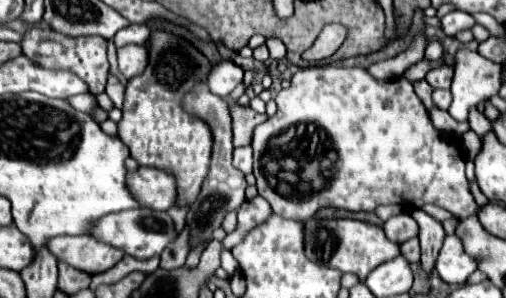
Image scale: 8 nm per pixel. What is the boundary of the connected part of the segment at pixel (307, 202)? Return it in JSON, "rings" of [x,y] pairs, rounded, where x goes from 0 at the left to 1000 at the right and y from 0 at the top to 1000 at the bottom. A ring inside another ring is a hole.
{"rings":[[[646,215],[599,228],[579,248],[575,289],[555,302],[543,342],[543,389],[528,396],[504,430],[496,483],[504,517],[500,584],[508,597],[512,658],[536,685],[543,718],[599,745],[642,691],[706,711],[741,705],[757,685],[796,685],[808,698],[860,685],[887,705],[907,738],[919,738],[943,705],[943,685],[927,644],[927,611],[919,597],[919,530],[911,490],[903,490],[899,510],[895,463],[887,477],[887,450],[879,436],[864,436],[852,416],[848,376],[824,329],[808,268],[741,268],[721,228],[674,228]],[[571,510],[591,517],[583,523],[583,550],[595,550],[599,523],[619,523],[619,597],[599,597],[599,570],[575,577],[563,564],[567,537],[579,537]]]}

